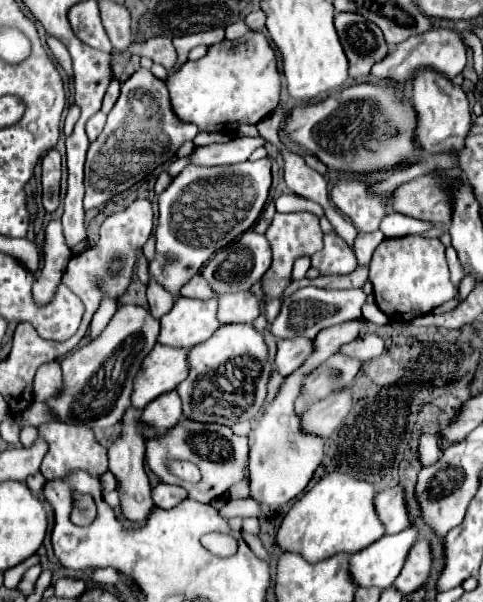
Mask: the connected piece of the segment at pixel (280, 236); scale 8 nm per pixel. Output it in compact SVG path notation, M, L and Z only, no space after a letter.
M275 213L275 219L271 221L265 237L269 239L273 249L273 263L263 275L263 291L265 291L263 303L269 297L281 297L281 293L289 285L293 261L299 255L313 255L323 247L323 231L319 227L319 217L313 213Z

